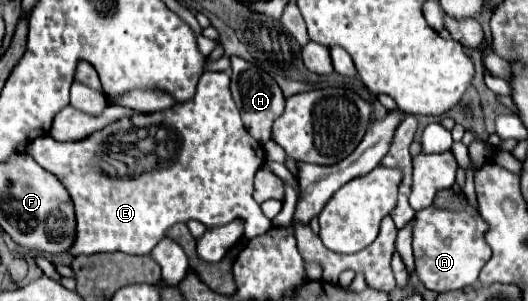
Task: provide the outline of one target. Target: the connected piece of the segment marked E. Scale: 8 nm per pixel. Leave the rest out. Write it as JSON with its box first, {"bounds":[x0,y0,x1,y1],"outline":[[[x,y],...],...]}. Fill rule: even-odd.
{"bounds":[28,71,272,257],"outline":[[[206,71],[198,81],[196,95],[188,103],[176,103],[160,113],[132,115],[132,127],[136,131],[146,129],[148,137],[152,137],[150,129],[154,129],[154,141],[148,141],[148,137],[126,137],[126,133],[120,131],[116,141],[110,141],[110,147],[104,149],[96,139],[88,147],[86,139],[58,143],[48,135],[28,145],[28,153],[36,163],[52,175],[58,175],[70,191],[76,213],[76,239],[68,249],[72,257],[114,251],[148,255],[174,223],[186,223],[190,219],[204,223],[208,229],[242,219],[246,223],[246,239],[262,235],[272,227],[272,221],[264,217],[260,205],[252,199],[254,175],[264,165],[266,155],[262,145],[248,135],[240,119],[240,111],[230,93],[228,73]],[[166,137],[170,141],[174,139],[176,147],[170,147],[174,151],[168,149],[164,167],[132,177],[136,169],[142,171],[142,159],[156,159],[158,147],[162,153],[168,141]],[[96,159],[100,159],[100,167],[106,175],[96,165]]]}

